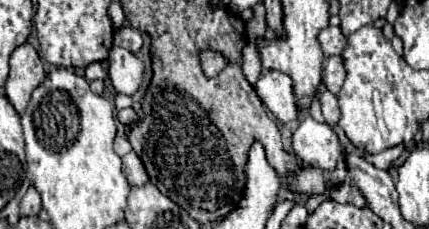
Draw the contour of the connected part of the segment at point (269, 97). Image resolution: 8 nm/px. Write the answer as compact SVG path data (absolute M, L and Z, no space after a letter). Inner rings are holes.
M267 71L255 83L255 91L265 107L283 123L297 119L299 111L295 105L291 77L281 71Z

